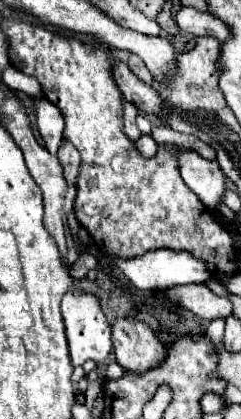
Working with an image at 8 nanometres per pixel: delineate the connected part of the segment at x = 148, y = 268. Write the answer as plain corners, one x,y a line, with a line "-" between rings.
157,249
157,251
149,251
141,257
133,257
133,259
107,257
107,263
117,265
127,275
131,285
141,289
141,291
153,291
153,289
163,291
163,289
169,289
169,287
175,287
175,285
185,285
185,283
205,283
209,279
205,261
199,261
199,257
193,257
187,251

